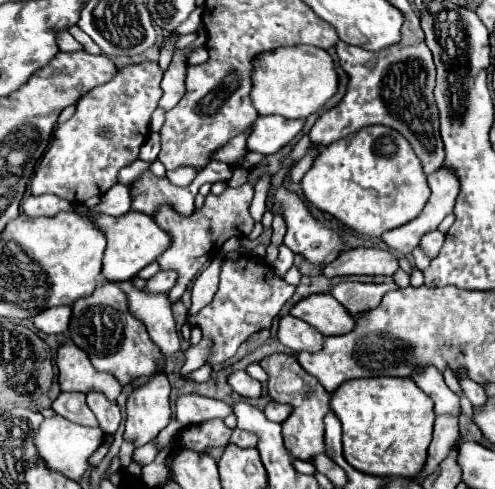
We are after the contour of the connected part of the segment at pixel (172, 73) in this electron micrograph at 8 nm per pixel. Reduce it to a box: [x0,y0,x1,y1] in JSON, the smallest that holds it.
[157,50,187,112]

